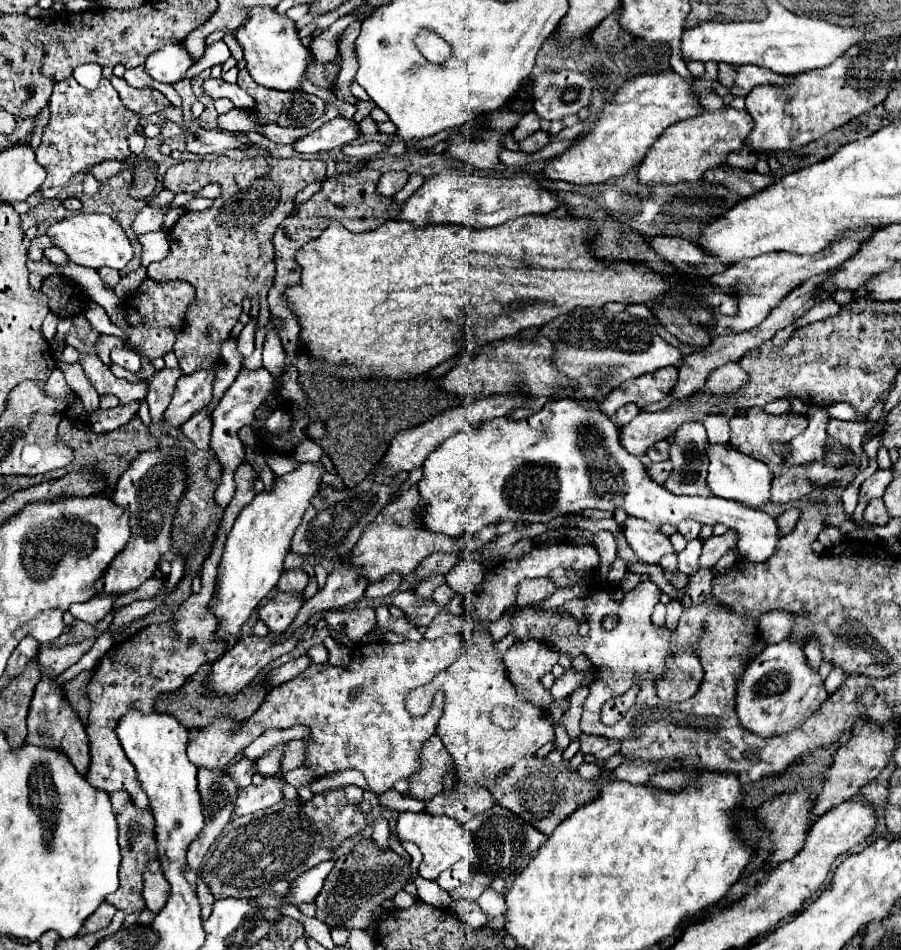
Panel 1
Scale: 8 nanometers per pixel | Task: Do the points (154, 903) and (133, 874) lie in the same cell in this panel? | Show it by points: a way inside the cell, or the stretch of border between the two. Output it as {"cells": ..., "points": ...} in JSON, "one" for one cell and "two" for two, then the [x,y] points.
{"cells":"two","points":[[146,908],[145,898],[142,896],[142,888],[146,866],[151,861],[159,860]]}

